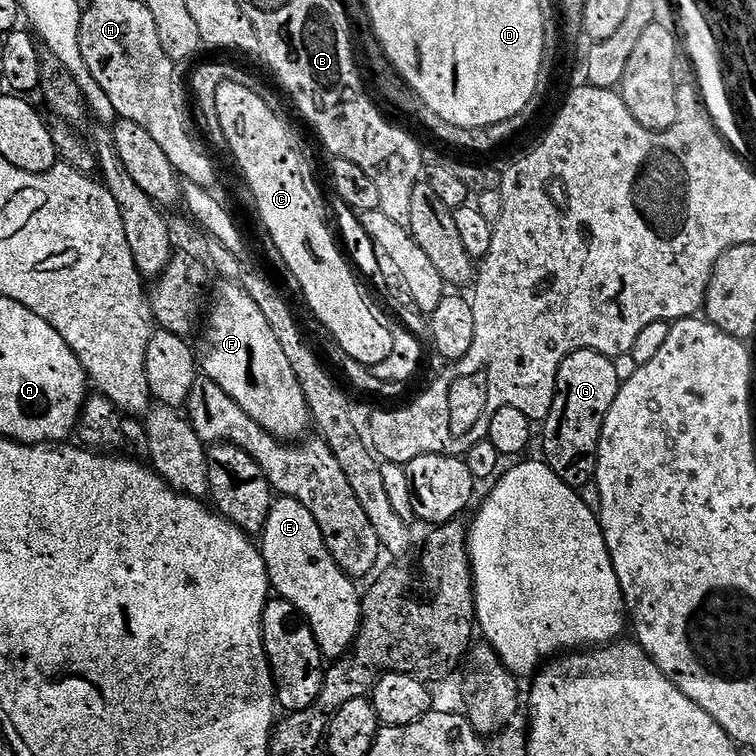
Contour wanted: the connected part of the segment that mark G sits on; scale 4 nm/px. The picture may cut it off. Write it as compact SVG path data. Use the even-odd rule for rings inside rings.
M579 349L566 357L556 373L556 393L548 417L542 422L542 460L557 476L567 477L567 472L583 456L591 457L595 453L604 419L610 406L614 406L614 398L622 383L622 375L616 369L616 364L615 359L598 354L594 349Z

